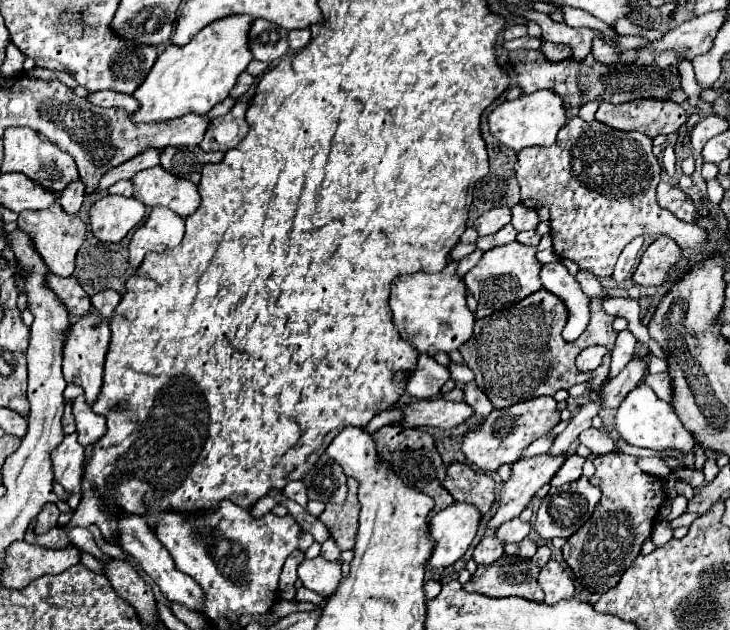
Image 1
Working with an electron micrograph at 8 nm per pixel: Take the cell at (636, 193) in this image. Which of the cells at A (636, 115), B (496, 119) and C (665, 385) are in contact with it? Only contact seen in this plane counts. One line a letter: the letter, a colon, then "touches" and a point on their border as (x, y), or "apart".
A: touches (621, 130)
B: touches (536, 145)
C: apart

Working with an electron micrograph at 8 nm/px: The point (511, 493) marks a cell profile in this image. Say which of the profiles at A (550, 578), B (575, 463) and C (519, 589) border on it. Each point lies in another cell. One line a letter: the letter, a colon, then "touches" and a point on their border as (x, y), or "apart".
A: apart
B: touches (558, 469)
C: apart

